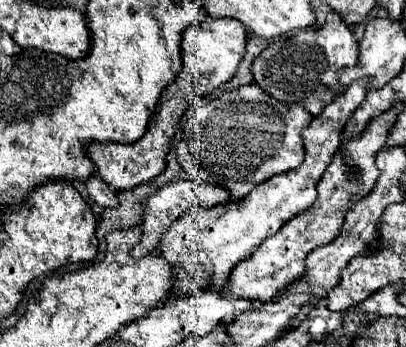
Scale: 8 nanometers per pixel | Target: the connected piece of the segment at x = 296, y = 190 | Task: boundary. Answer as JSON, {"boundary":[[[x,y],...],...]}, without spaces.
{"boundary":[[[356,82],[356,84],[350,84],[348,90],[340,96],[334,98],[332,104],[328,104],[324,108],[324,112],[320,116],[316,116],[308,128],[302,132],[304,136],[304,146],[306,146],[306,156],[304,156],[304,162],[300,168],[296,170],[290,170],[290,172],[284,172],[284,174],[278,174],[278,176],[272,176],[270,180],[262,182],[260,186],[256,186],[248,196],[244,196],[244,200],[240,202],[226,202],[224,206],[214,206],[210,210],[202,210],[202,208],[196,208],[196,210],[190,210],[186,212],[180,220],[176,220],[166,232],[164,236],[160,238],[160,250],[162,254],[166,256],[166,260],[170,260],[174,264],[174,272],[176,272],[176,282],[174,282],[174,288],[172,292],[180,292],[180,294],[188,294],[188,292],[202,292],[204,288],[208,288],[208,282],[214,278],[216,284],[224,284],[232,272],[232,268],[240,262],[240,260],[246,260],[268,236],[274,236],[282,224],[286,224],[292,216],[296,216],[298,212],[304,212],[308,210],[314,202],[316,202],[316,184],[320,180],[320,176],[324,174],[324,168],[330,164],[334,152],[339,149],[340,134],[344,132],[350,116],[354,114],[354,110],[358,106],[362,106],[366,100],[366,84],[362,82]]]}

